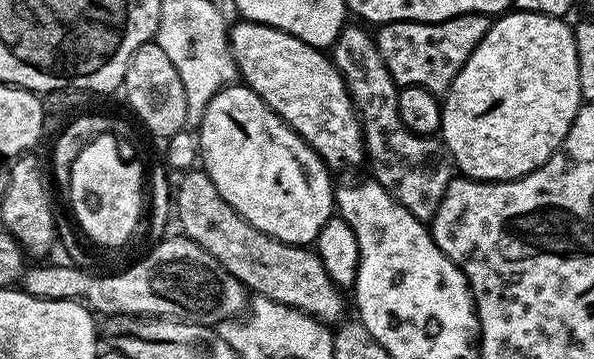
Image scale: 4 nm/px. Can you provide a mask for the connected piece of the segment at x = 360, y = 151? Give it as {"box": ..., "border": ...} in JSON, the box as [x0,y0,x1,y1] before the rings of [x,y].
{"box":[229,19,366,171],"border":[[[244,19],[238,20],[238,25],[235,24],[229,30],[229,43],[233,47],[233,58],[237,61],[237,70],[239,72],[239,77],[244,84],[248,85],[250,89],[255,90],[268,105],[275,110],[285,122],[288,123],[294,131],[296,131],[300,137],[305,140],[308,145],[311,146],[313,150],[318,153],[325,162],[326,166],[330,170],[336,171],[336,169],[341,169],[345,165],[345,161],[349,165],[357,165],[366,160],[365,156],[365,135],[361,132],[361,118],[358,114],[356,105],[353,104],[353,97],[349,93],[349,88],[345,86],[345,80],[341,78],[341,72],[333,66],[332,60],[322,50],[316,49],[314,45],[308,45],[303,43],[295,35],[290,33],[284,33],[279,31],[275,27],[270,25],[256,25],[253,21],[246,21]]]}

